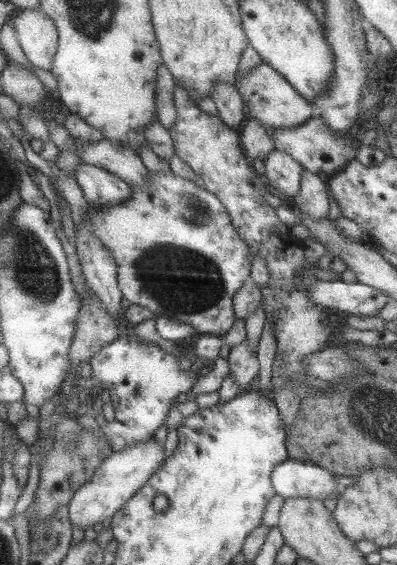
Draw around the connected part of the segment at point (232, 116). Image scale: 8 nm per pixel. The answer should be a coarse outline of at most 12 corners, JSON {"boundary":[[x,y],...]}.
{"boundary":[[217,83],[211,98],[219,118],[240,132],[247,118],[236,84]]}

